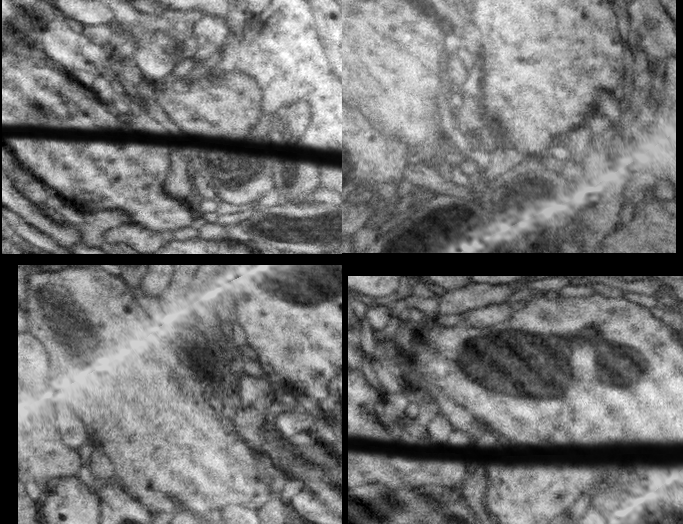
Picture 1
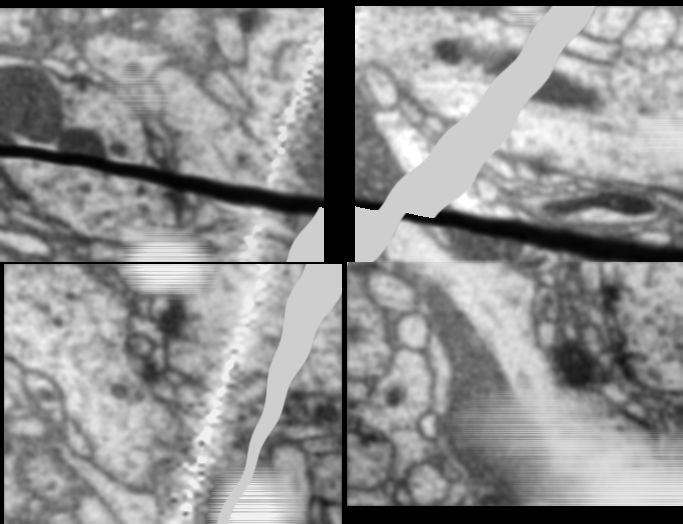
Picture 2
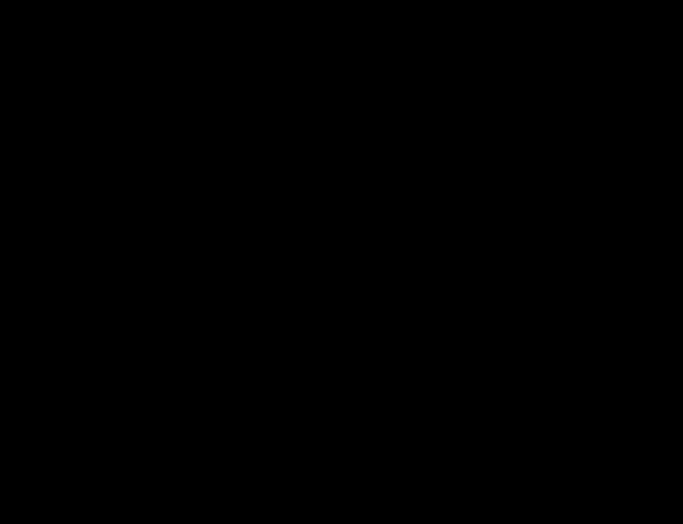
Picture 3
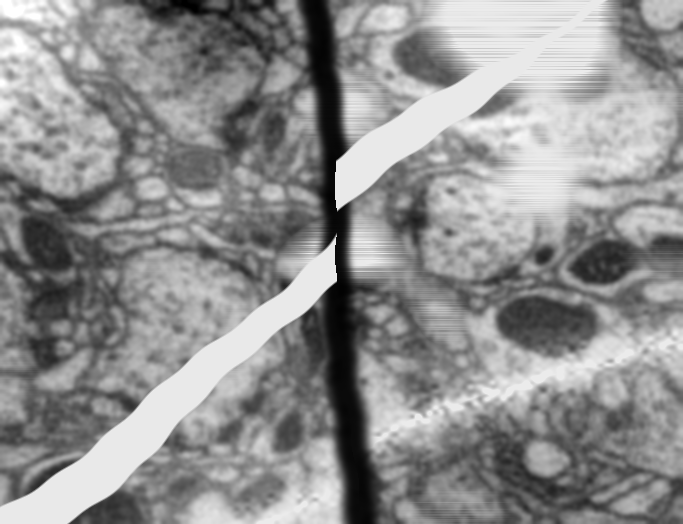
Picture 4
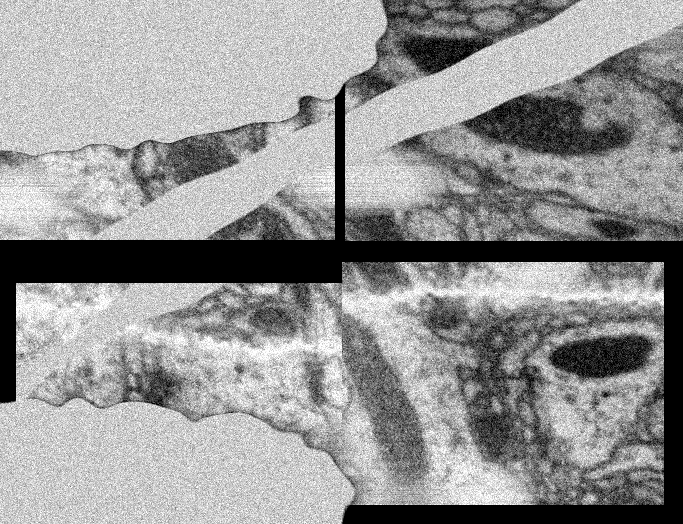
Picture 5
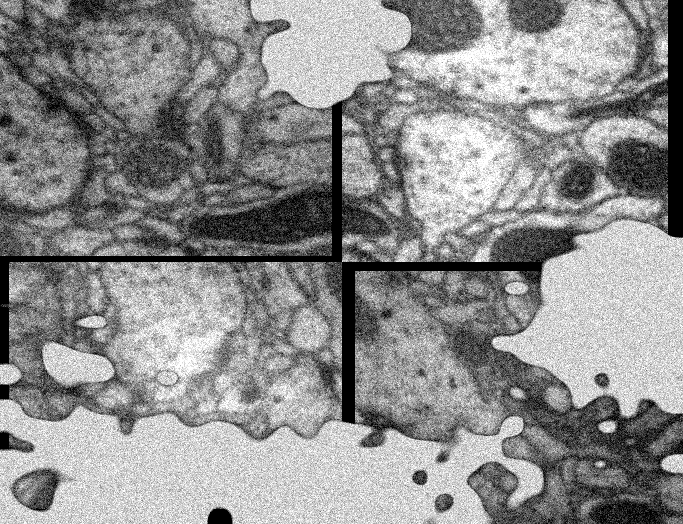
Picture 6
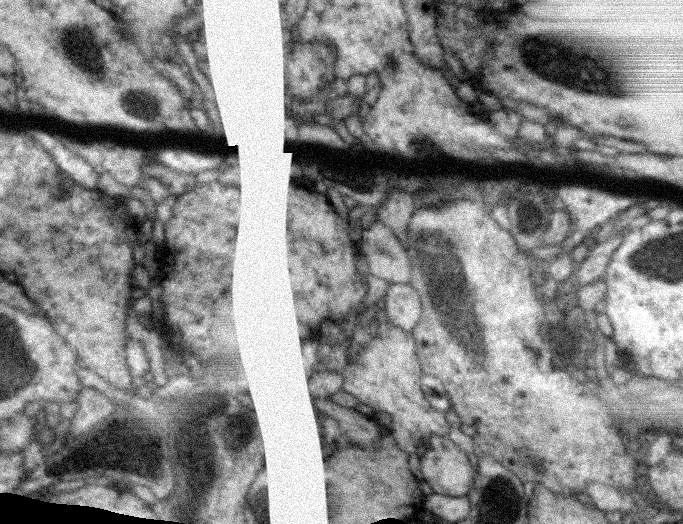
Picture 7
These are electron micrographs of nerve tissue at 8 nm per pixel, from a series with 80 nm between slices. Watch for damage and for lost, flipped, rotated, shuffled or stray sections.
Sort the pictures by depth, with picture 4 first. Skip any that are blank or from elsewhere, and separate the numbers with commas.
4, 6, 1, 7, 5, 2

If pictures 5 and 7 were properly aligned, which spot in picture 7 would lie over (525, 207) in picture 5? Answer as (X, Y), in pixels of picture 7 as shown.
(605, 155)

